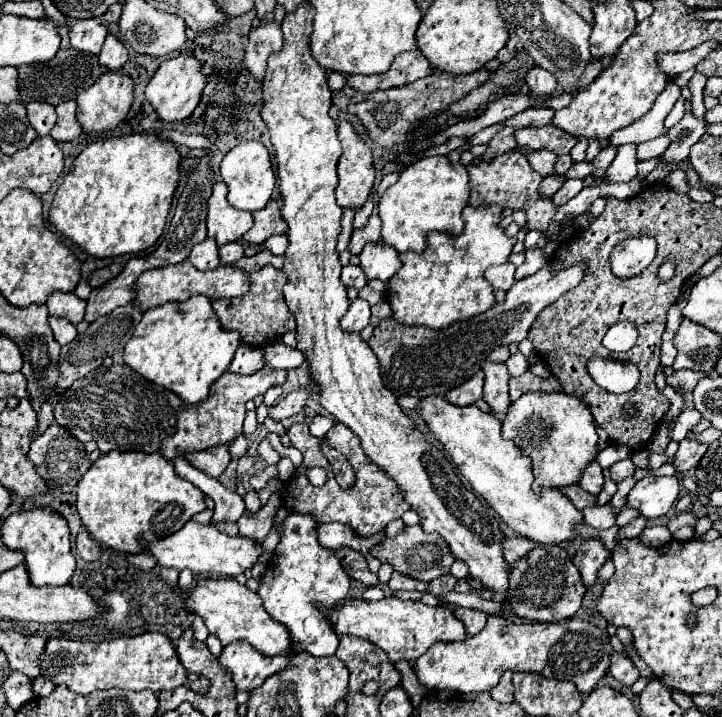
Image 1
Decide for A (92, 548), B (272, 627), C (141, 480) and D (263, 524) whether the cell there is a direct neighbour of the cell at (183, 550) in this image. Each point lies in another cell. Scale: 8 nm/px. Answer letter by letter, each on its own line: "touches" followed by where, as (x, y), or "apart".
A: apart
B: touches (220, 576)
C: touches (167, 535)
D: touches (250, 537)

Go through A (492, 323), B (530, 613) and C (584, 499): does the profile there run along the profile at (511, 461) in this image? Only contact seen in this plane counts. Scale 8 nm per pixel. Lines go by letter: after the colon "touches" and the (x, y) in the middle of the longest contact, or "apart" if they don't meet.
A: touches (433, 394)
B: touches (549, 545)
C: touches (569, 500)

